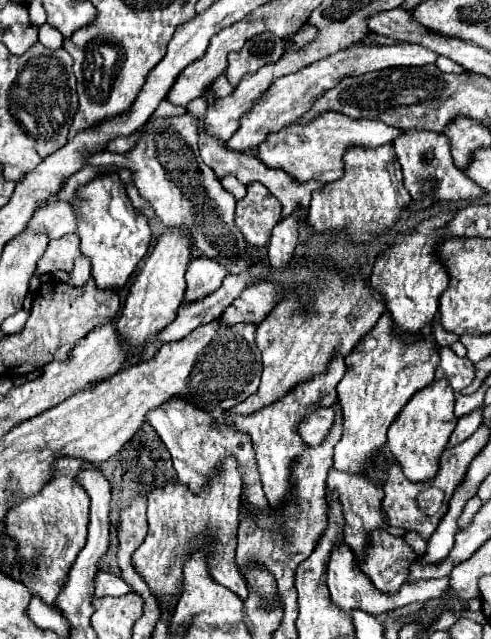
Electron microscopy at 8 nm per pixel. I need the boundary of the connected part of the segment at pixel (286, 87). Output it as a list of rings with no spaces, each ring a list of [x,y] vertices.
[[[396,43],[396,45],[384,45],[384,47],[368,47],[368,45],[356,45],[350,49],[342,49],[330,57],[324,57],[296,73],[290,73],[286,77],[276,79],[262,95],[256,99],[248,113],[240,117],[238,131],[226,141],[226,147],[234,153],[248,153],[256,149],[270,133],[278,133],[284,125],[292,123],[300,115],[304,115],[314,101],[328,89],[336,87],[344,77],[348,75],[364,75],[370,71],[380,71],[386,67],[404,67],[404,65],[430,65],[436,63],[440,55],[430,51],[424,45],[416,43]]]

